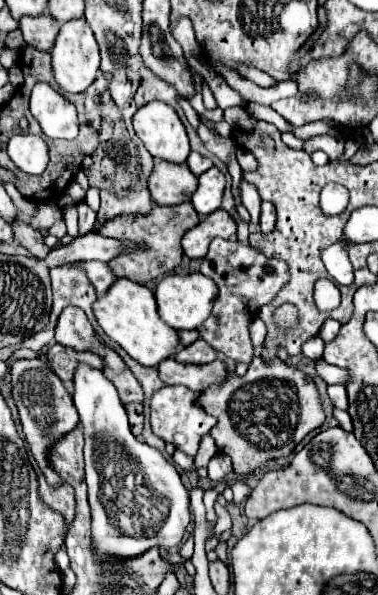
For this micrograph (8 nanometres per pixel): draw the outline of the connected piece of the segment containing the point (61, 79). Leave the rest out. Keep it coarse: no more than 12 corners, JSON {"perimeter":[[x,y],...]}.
{"perimeter":[[84,18],[62,24],[52,48],[56,82],[84,92],[100,68]]}

